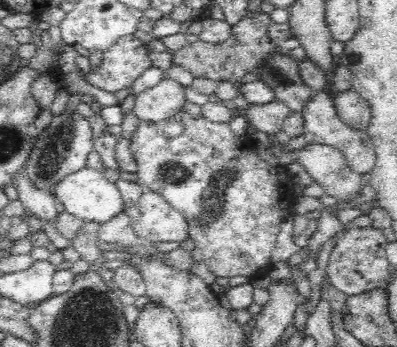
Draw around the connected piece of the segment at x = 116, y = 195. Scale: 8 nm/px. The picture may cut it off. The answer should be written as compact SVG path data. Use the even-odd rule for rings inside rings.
M87 166L60 180L54 186L54 192L64 204L65 210L85 223L97 223L100 226L125 210L121 191L115 183L109 182L103 172Z

